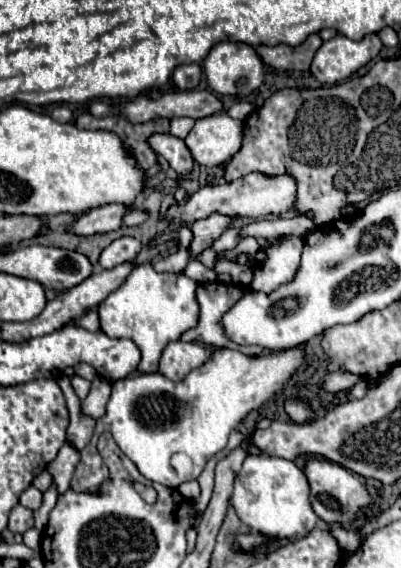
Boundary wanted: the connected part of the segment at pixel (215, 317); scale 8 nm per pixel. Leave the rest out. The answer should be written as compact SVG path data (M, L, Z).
M198 283L196 299L198 299L198 323L184 333L186 341L198 341L206 347L226 347L242 351L244 355L260 355L262 347L258 345L238 345L230 343L220 327L220 317L232 307L232 303L244 295L244 289L232 283Z

